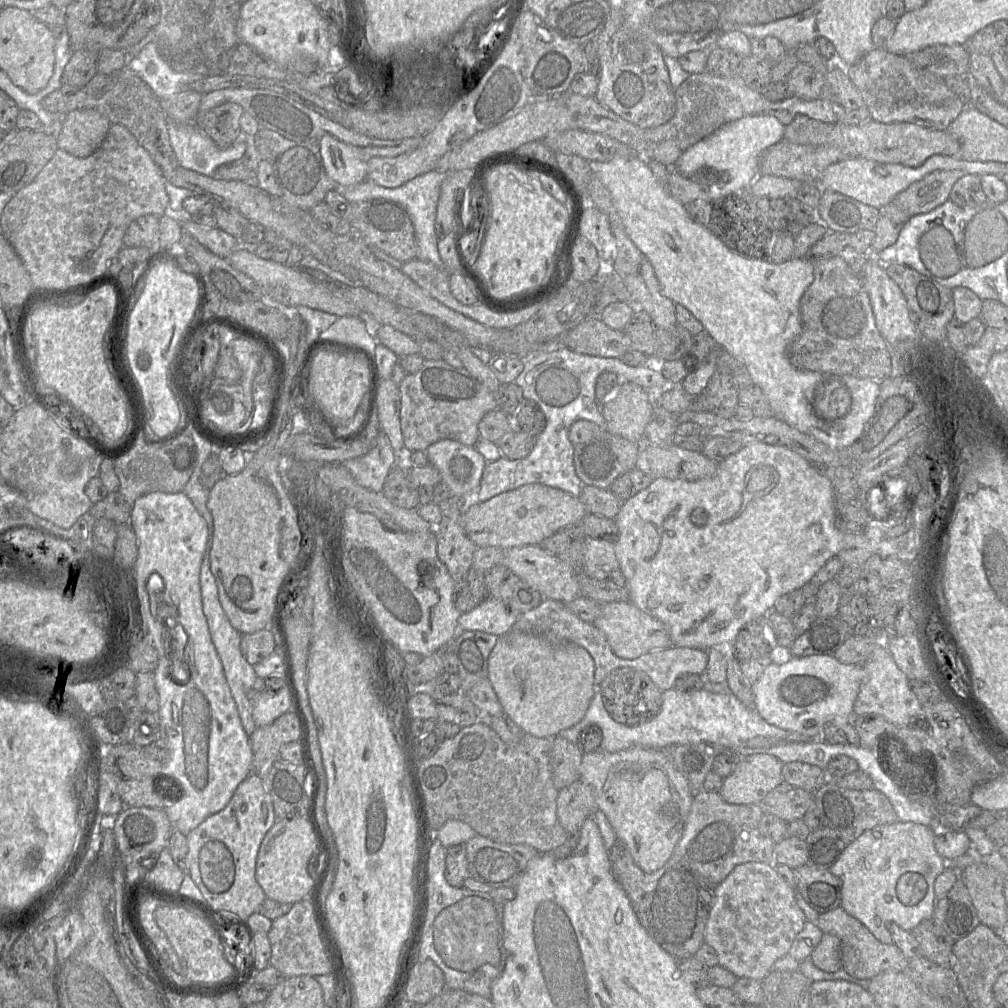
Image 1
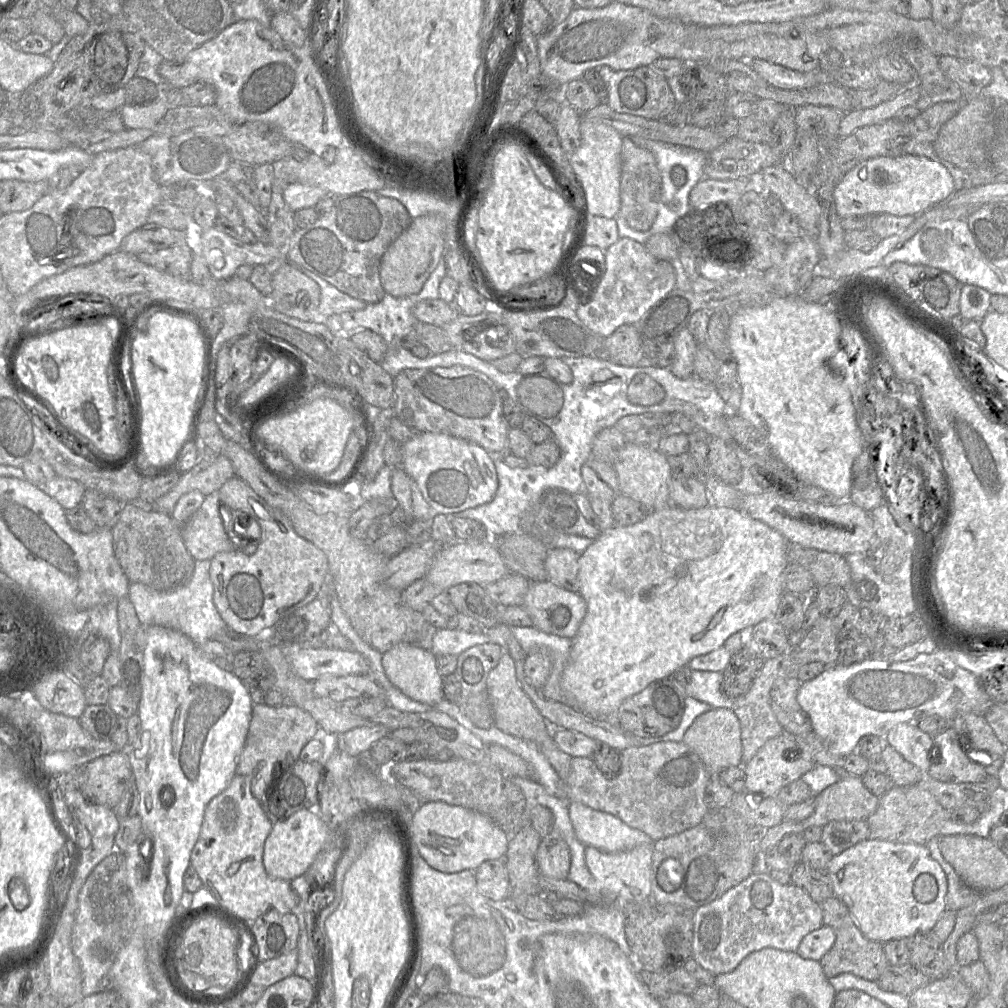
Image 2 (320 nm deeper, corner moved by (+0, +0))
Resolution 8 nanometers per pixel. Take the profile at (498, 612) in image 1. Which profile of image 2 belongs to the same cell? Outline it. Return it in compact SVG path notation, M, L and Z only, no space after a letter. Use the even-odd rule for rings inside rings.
M448 628L437 629L430 651L437 657L442 655L458 656L470 647L485 643L490 643L490 638L483 633L469 633Z

